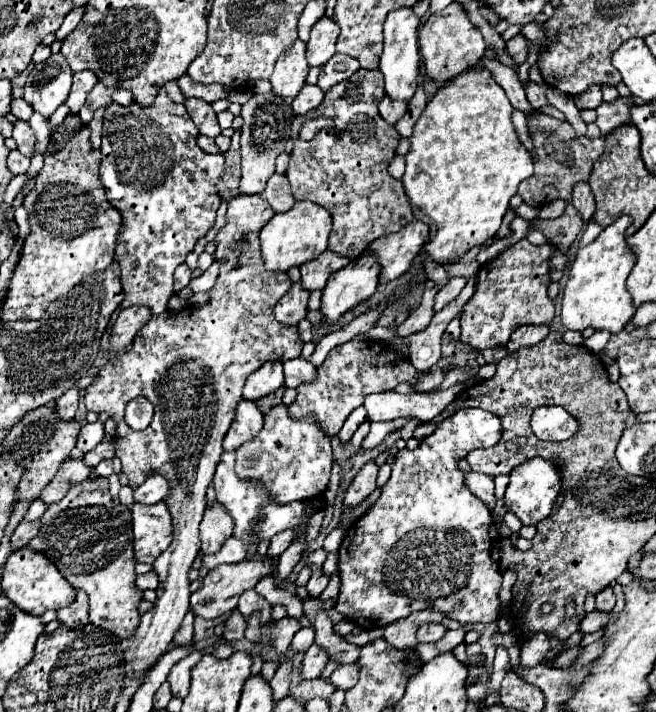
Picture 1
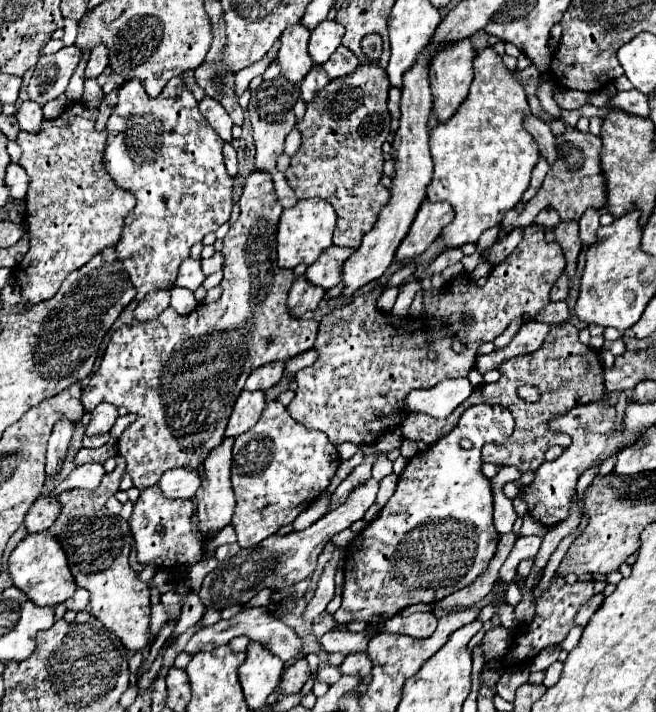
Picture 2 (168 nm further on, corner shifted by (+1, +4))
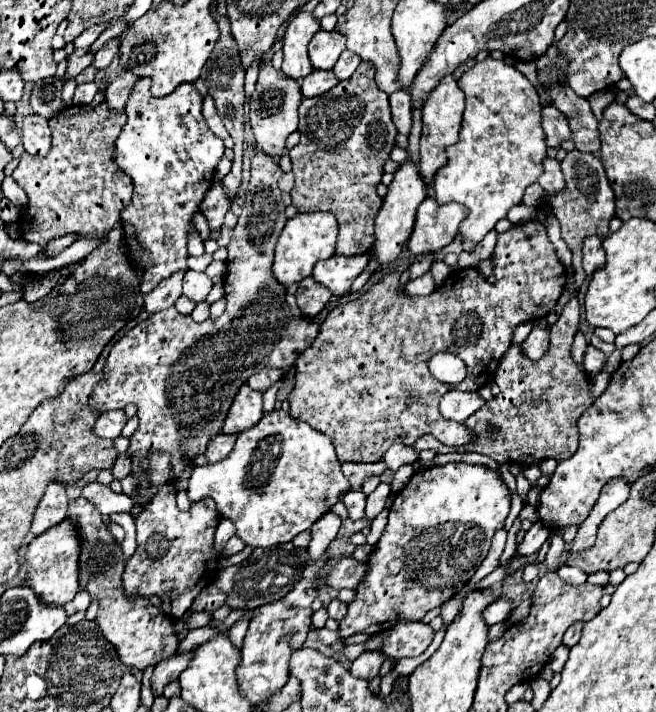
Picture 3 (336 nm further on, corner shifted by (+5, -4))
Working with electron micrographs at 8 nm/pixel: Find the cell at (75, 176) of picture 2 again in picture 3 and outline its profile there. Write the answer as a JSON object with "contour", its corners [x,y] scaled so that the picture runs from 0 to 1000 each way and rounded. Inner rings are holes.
{"contour":[[[162,142],[149,150],[104,150],[73,170],[79,181],[76,215],[67,223],[37,215],[27,237],[18,243],[46,279],[30,310],[37,338],[70,344],[95,327],[149,333],[162,330],[183,310],[183,296],[201,279],[201,251],[174,226],[174,201],[189,170],[189,153],[171,159]]]}

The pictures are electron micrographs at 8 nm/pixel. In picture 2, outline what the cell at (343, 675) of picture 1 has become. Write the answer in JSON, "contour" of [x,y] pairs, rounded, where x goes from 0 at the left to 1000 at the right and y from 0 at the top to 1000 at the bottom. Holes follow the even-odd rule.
{"contour":[[[558,917],[527,920],[527,926],[518,934],[521,948],[537,948],[537,951],[561,951],[564,940],[567,940],[567,931]]]}

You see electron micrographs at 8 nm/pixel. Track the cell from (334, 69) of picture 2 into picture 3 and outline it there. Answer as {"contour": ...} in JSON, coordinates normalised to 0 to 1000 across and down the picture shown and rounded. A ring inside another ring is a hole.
{"contour":[[[521,72],[521,77],[518,77],[518,83],[515,83],[515,88],[509,91],[509,103],[512,103],[512,108],[515,111],[534,111],[537,108],[537,103],[546,97],[546,91],[549,91],[549,80],[543,77],[543,74],[537,74],[537,72]]]}

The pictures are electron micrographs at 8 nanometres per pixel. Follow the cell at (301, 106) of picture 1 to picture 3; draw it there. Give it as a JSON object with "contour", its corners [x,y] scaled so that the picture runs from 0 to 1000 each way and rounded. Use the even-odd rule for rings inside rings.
{"contour":[[[476,100],[470,108],[460,111],[460,133],[463,136],[482,136],[497,128],[503,128],[515,117],[515,108],[509,100]]]}

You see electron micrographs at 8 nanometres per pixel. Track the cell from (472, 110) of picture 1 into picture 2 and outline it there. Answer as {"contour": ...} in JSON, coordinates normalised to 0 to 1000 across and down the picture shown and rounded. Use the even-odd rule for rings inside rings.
{"contour":[[[750,66],[729,72],[723,83],[723,114],[716,119],[713,136],[701,145],[701,153],[695,153],[692,164],[686,164],[680,173],[668,170],[655,184],[662,249],[649,263],[649,279],[662,285],[680,282],[695,299],[692,310],[683,313],[671,330],[680,347],[704,347],[710,341],[729,338],[735,324],[762,316],[771,296],[784,294],[796,271],[805,265],[811,235],[820,226],[820,204],[796,178],[796,159],[808,159],[796,119],[768,94],[762,77]]]}

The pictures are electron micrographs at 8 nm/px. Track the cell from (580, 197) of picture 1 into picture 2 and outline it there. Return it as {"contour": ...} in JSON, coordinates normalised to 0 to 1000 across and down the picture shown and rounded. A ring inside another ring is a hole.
{"contour":[[[893,294],[890,305],[884,305],[881,316],[884,316],[884,336],[890,344],[899,344],[909,338],[909,322],[915,319],[912,308],[915,308],[912,294]]]}

